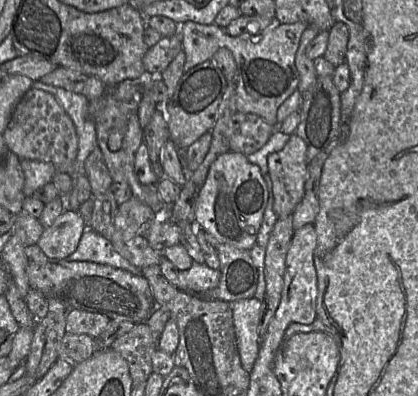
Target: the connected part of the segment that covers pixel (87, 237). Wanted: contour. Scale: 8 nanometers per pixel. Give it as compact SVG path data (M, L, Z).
M86 225L76 250L67 257L67 260L104 264L133 274L141 274L142 270L122 257L108 239Z

